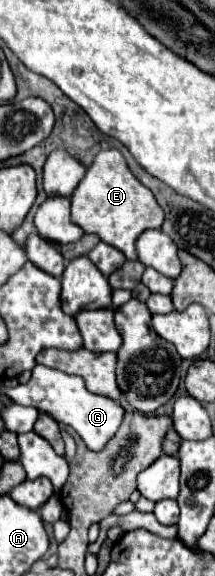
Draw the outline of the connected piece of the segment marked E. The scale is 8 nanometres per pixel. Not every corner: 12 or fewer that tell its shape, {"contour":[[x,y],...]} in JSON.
{"contour":[[117,149],[71,195],[71,221],[137,259],[165,215]]}

